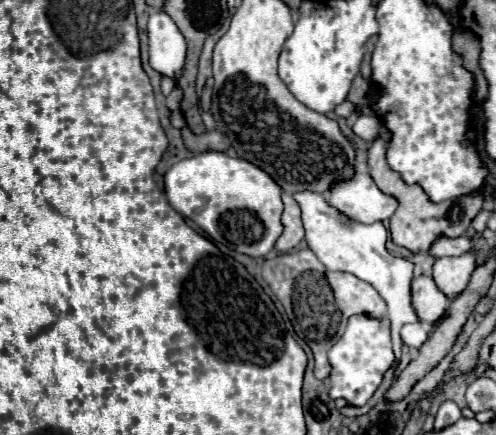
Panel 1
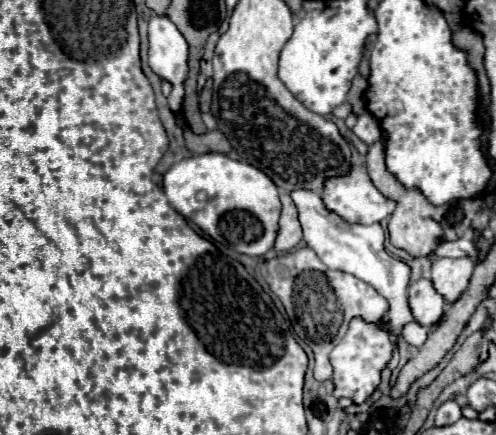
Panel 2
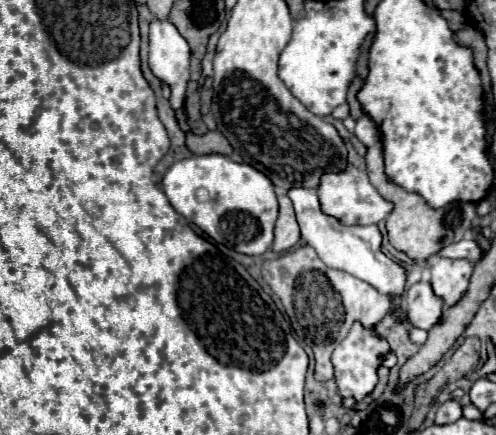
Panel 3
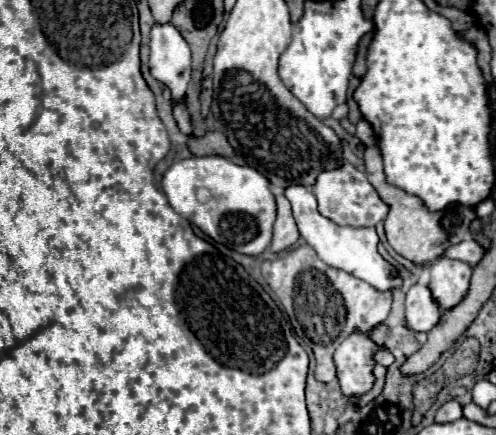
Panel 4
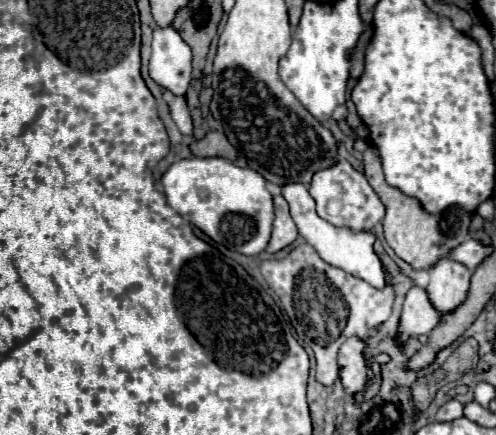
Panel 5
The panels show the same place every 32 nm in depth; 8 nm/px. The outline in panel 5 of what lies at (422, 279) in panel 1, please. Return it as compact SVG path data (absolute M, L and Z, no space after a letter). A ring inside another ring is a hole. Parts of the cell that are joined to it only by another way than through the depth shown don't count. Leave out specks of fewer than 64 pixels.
M412 286L404 300L404 310L400 318L400 338L430 334L430 330L440 322L440 312L432 308L428 292L422 286Z

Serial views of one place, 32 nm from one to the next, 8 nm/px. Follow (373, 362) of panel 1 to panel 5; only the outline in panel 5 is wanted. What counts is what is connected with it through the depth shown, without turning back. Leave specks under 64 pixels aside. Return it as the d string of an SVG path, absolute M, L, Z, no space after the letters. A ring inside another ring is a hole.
M356 336L348 338L338 352L340 380L346 394L358 394L366 390L368 368L366 368L366 340Z

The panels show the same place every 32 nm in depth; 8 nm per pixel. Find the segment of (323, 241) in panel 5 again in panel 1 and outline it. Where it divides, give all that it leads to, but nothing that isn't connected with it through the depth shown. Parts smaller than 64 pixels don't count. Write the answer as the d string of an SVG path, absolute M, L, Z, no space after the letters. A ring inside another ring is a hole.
M298 192L294 194L296 202L302 208L302 222L306 228L306 242L310 250L318 256L318 260L328 268L328 270L340 270L340 272L350 272L356 278L372 284L378 294L384 298L388 310L386 316L391 322L391 340L395 354L395 362L392 368L397 367L397 362L401 358L402 340L400 338L400 328L408 322L420 322L416 316L416 310L412 308L412 294L410 294L410 284L412 284L412 272L414 264L406 258L392 256L386 250L386 238L388 232L382 222L374 224L360 224L356 220L348 220L342 212L332 208L326 200L324 194L316 192Z

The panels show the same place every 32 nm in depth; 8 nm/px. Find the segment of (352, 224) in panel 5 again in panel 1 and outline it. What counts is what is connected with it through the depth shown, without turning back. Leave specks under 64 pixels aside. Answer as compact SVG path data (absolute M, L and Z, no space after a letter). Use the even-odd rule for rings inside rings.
M356 170L356 176L352 180L336 184L326 194L326 198L348 218L364 224L388 220L398 206L398 200L394 196L380 192L366 170Z

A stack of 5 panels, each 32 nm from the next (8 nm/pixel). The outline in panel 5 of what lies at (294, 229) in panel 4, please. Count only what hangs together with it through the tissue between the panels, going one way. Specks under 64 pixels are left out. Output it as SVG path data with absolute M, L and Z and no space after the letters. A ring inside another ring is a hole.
M282 194L274 196L274 210L276 210L276 220L274 220L270 244L266 248L266 252L270 252L270 254L290 246L298 238L298 228L296 228L292 216L290 216L288 202L284 200Z

